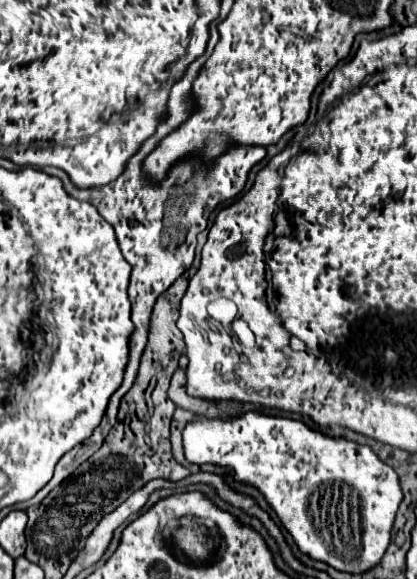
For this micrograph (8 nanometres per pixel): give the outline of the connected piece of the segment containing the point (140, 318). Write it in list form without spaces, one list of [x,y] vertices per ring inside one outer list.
[[[198,57],[188,67],[184,77],[172,87],[170,99],[168,99],[168,113],[170,113],[168,121],[162,123],[158,127],[158,131],[150,139],[144,141],[144,145],[138,149],[138,153],[128,161],[126,171],[110,185],[102,185],[102,187],[94,187],[94,189],[76,189],[70,183],[68,175],[64,175],[64,171],[54,169],[54,167],[44,167],[44,171],[48,175],[58,177],[64,183],[64,189],[68,195],[72,195],[74,199],[84,199],[84,201],[94,203],[98,213],[114,227],[120,251],[122,251],[124,259],[132,265],[128,297],[132,303],[132,323],[136,325],[136,329],[132,331],[132,337],[128,341],[130,343],[128,369],[124,371],[122,387],[120,387],[120,391],[116,391],[110,397],[108,413],[104,413],[104,421],[100,421],[100,425],[94,429],[94,435],[88,441],[84,441],[84,445],[78,445],[76,449],[72,449],[60,457],[60,461],[56,463],[56,469],[54,469],[54,477],[30,499],[30,505],[40,503],[56,485],[60,485],[64,479],[68,479],[92,453],[96,453],[100,449],[104,437],[116,423],[116,411],[118,411],[120,397],[134,383],[134,377],[138,371],[138,361],[140,361],[140,355],[146,345],[148,319],[150,319],[156,297],[162,291],[166,291],[192,265],[196,235],[206,229],[210,213],[222,201],[236,197],[244,189],[248,171],[252,169],[252,165],[256,165],[266,155],[266,149],[260,145],[232,145],[232,149],[228,149],[228,153],[224,153],[224,157],[220,157],[220,161],[216,161],[216,165],[212,165],[212,173],[204,173],[204,169],[200,169],[200,165],[196,165],[196,161],[184,161],[184,165],[176,165],[176,169],[172,169],[172,173],[168,173],[168,181],[164,181],[164,185],[144,185],[144,181],[140,181],[140,161],[144,161],[144,157],[148,157],[148,153],[152,153],[152,149],[156,149],[156,141],[160,141],[160,137],[166,137],[168,133],[172,133],[172,129],[176,129],[176,125],[180,125],[180,121],[184,121],[184,117],[188,117],[188,105],[184,105],[184,97],[188,97],[188,89],[192,89],[192,81],[196,79],[196,73],[200,73],[200,65],[204,65],[206,59],[208,57]]]

